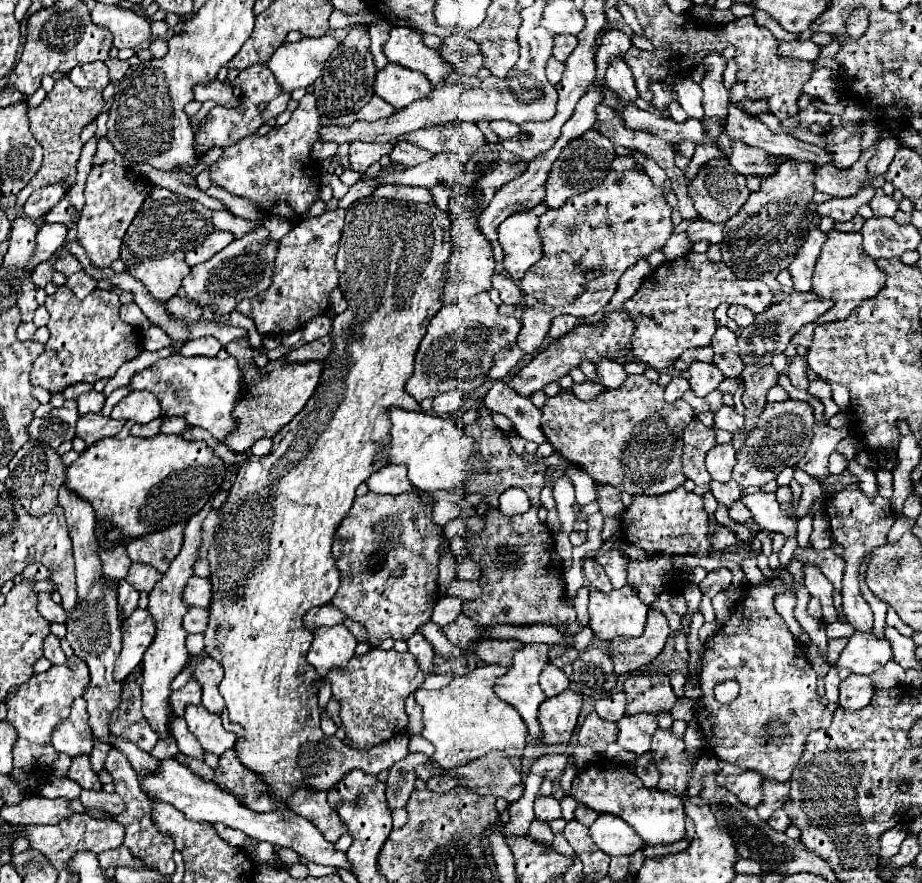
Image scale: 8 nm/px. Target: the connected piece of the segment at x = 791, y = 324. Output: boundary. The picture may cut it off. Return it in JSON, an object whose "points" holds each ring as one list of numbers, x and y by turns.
{"points":[[796,292,788,302,772,304,766,312,756,316,748,328,742,330,742,338,750,344,750,350,752,350,752,352,740,352,742,360,746,364,770,364,770,358,774,354,784,352,784,348,788,346,788,340,796,334,796,330,800,330,804,324,816,322,830,308,832,308,832,300,816,296,814,292,806,292,806,294]]}

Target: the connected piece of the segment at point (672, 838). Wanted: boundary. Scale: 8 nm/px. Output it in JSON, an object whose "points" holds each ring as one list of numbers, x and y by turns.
{"points":[[590,766,572,780,572,790,568,796,576,802,588,806,590,810,604,810,608,814,620,816,628,822,644,840,644,844,674,844,684,838,684,802,678,796,664,796,656,788,646,790,642,780,624,766]]}

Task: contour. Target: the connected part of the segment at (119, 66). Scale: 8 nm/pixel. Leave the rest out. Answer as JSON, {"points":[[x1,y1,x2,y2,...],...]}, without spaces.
{"points":[[108,58,104,64,108,66,108,78,110,78,110,82,118,82,128,72,128,62,126,60]]}

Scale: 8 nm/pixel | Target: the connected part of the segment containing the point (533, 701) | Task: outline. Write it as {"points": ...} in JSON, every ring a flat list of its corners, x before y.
{"points":[[526,644,522,650,518,650,514,654,514,664,508,668,508,674,498,678,496,684,494,684,494,692,504,702,508,702,510,706,514,706,518,710,518,714,522,716,522,720,528,726,528,734,536,742,540,742,540,736,542,736,542,730,540,730,540,724,538,724,538,706,546,700,542,688,538,686,538,676,540,676,540,672,544,670,544,666,550,660,548,658,548,650,550,650,548,644]]}

